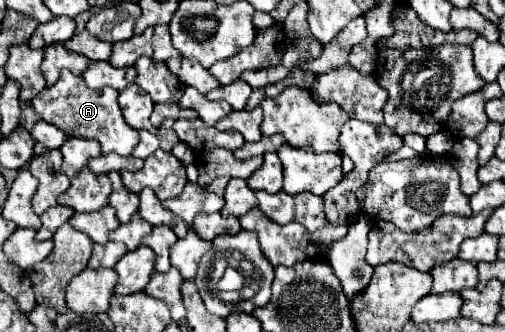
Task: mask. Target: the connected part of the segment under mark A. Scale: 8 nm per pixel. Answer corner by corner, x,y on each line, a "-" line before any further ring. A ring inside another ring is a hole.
62,70
56,84
46,86
40,90
32,104
36,112
50,124
64,130
66,136
82,136
82,138
94,138
100,142
102,152
116,152
120,156
130,156
134,146
138,144
138,132
132,130
124,118
122,110
118,106
118,92
112,88
100,88
100,90
88,90
82,76
74,76
70,70

